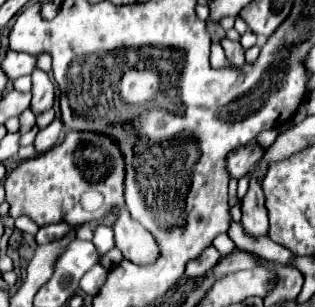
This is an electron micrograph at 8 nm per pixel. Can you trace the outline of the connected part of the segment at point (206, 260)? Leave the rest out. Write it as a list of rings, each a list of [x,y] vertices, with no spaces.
[[[213,245],[208,246],[198,258],[187,264],[185,276],[195,277],[203,275],[220,257],[220,253]]]

